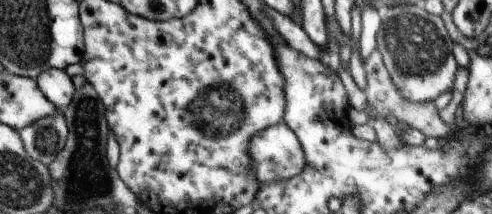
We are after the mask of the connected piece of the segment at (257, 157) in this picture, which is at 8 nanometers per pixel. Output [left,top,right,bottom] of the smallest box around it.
[248,121,306,190]

